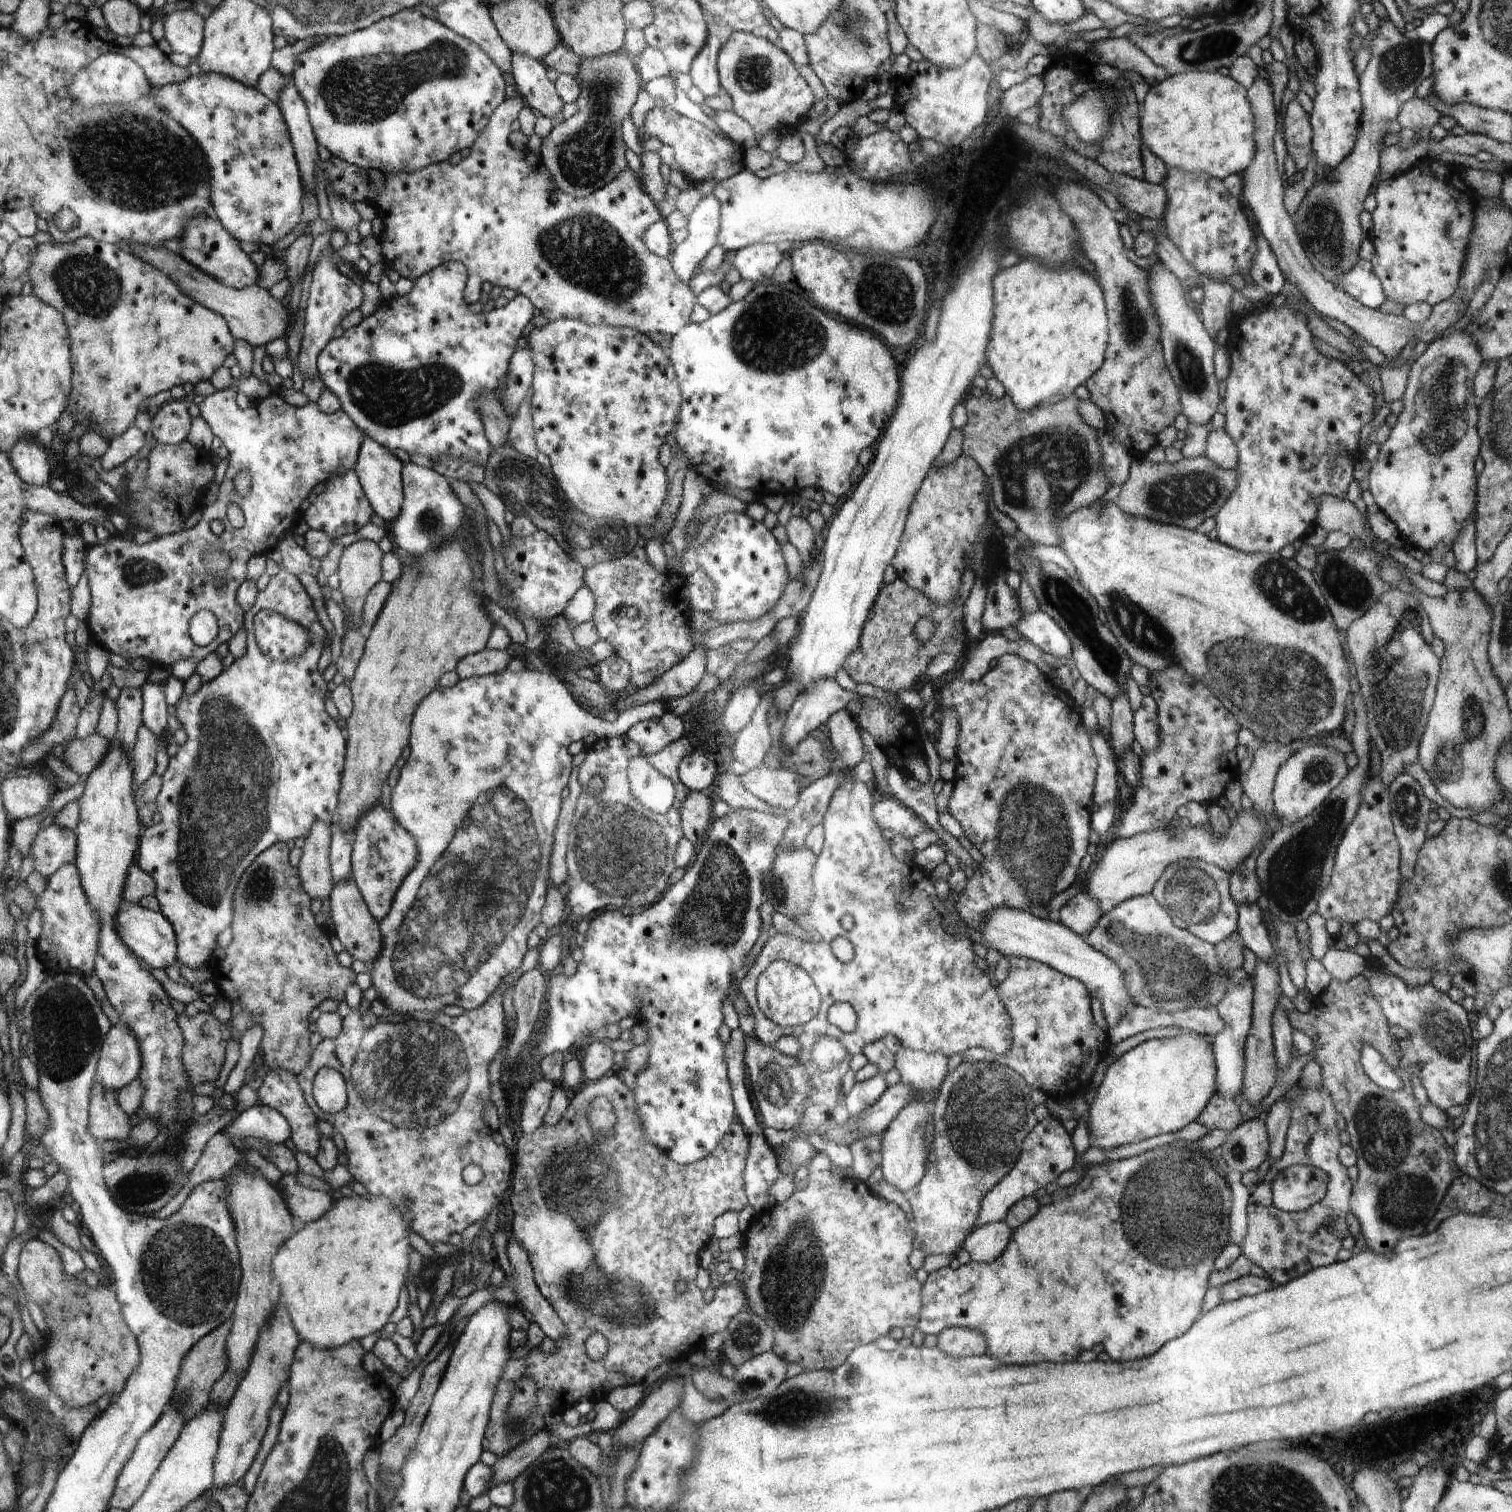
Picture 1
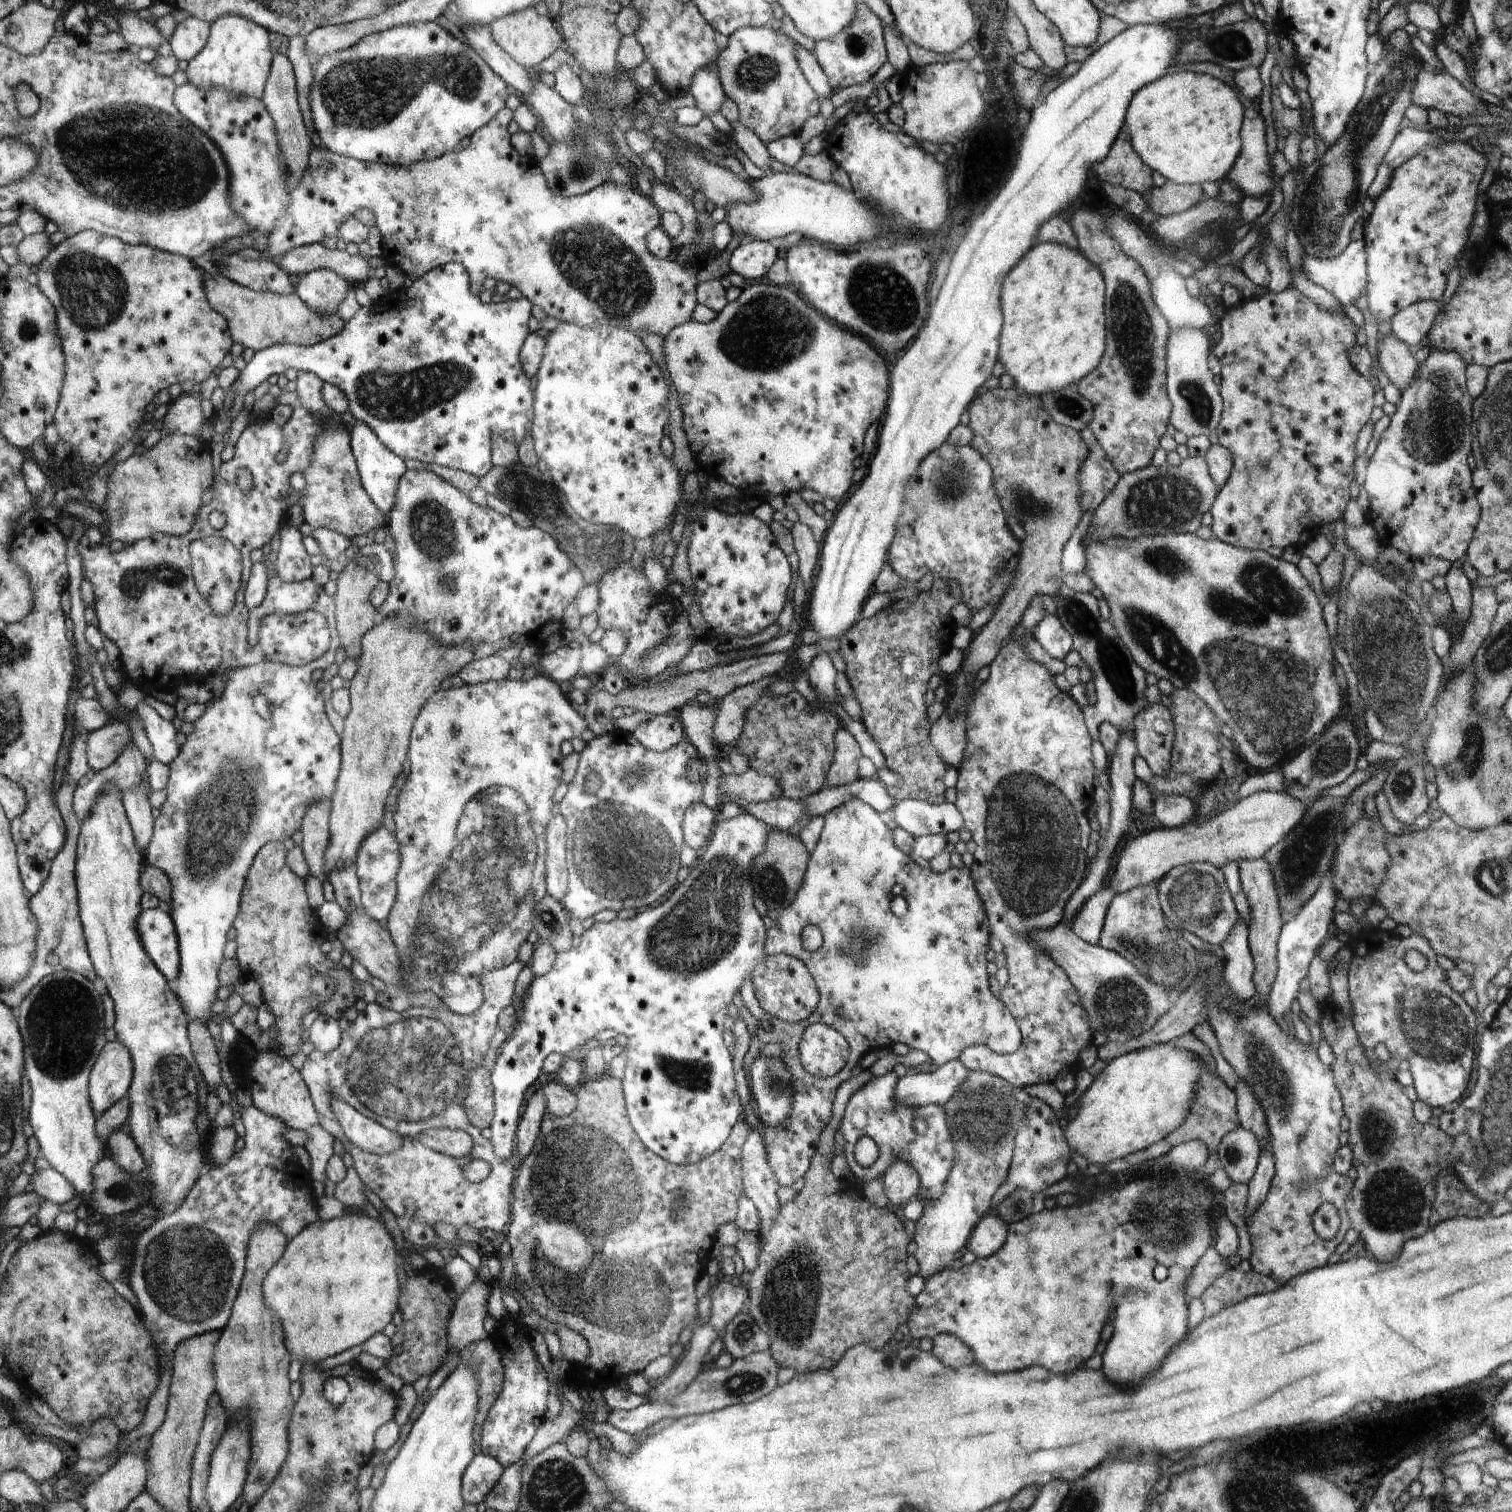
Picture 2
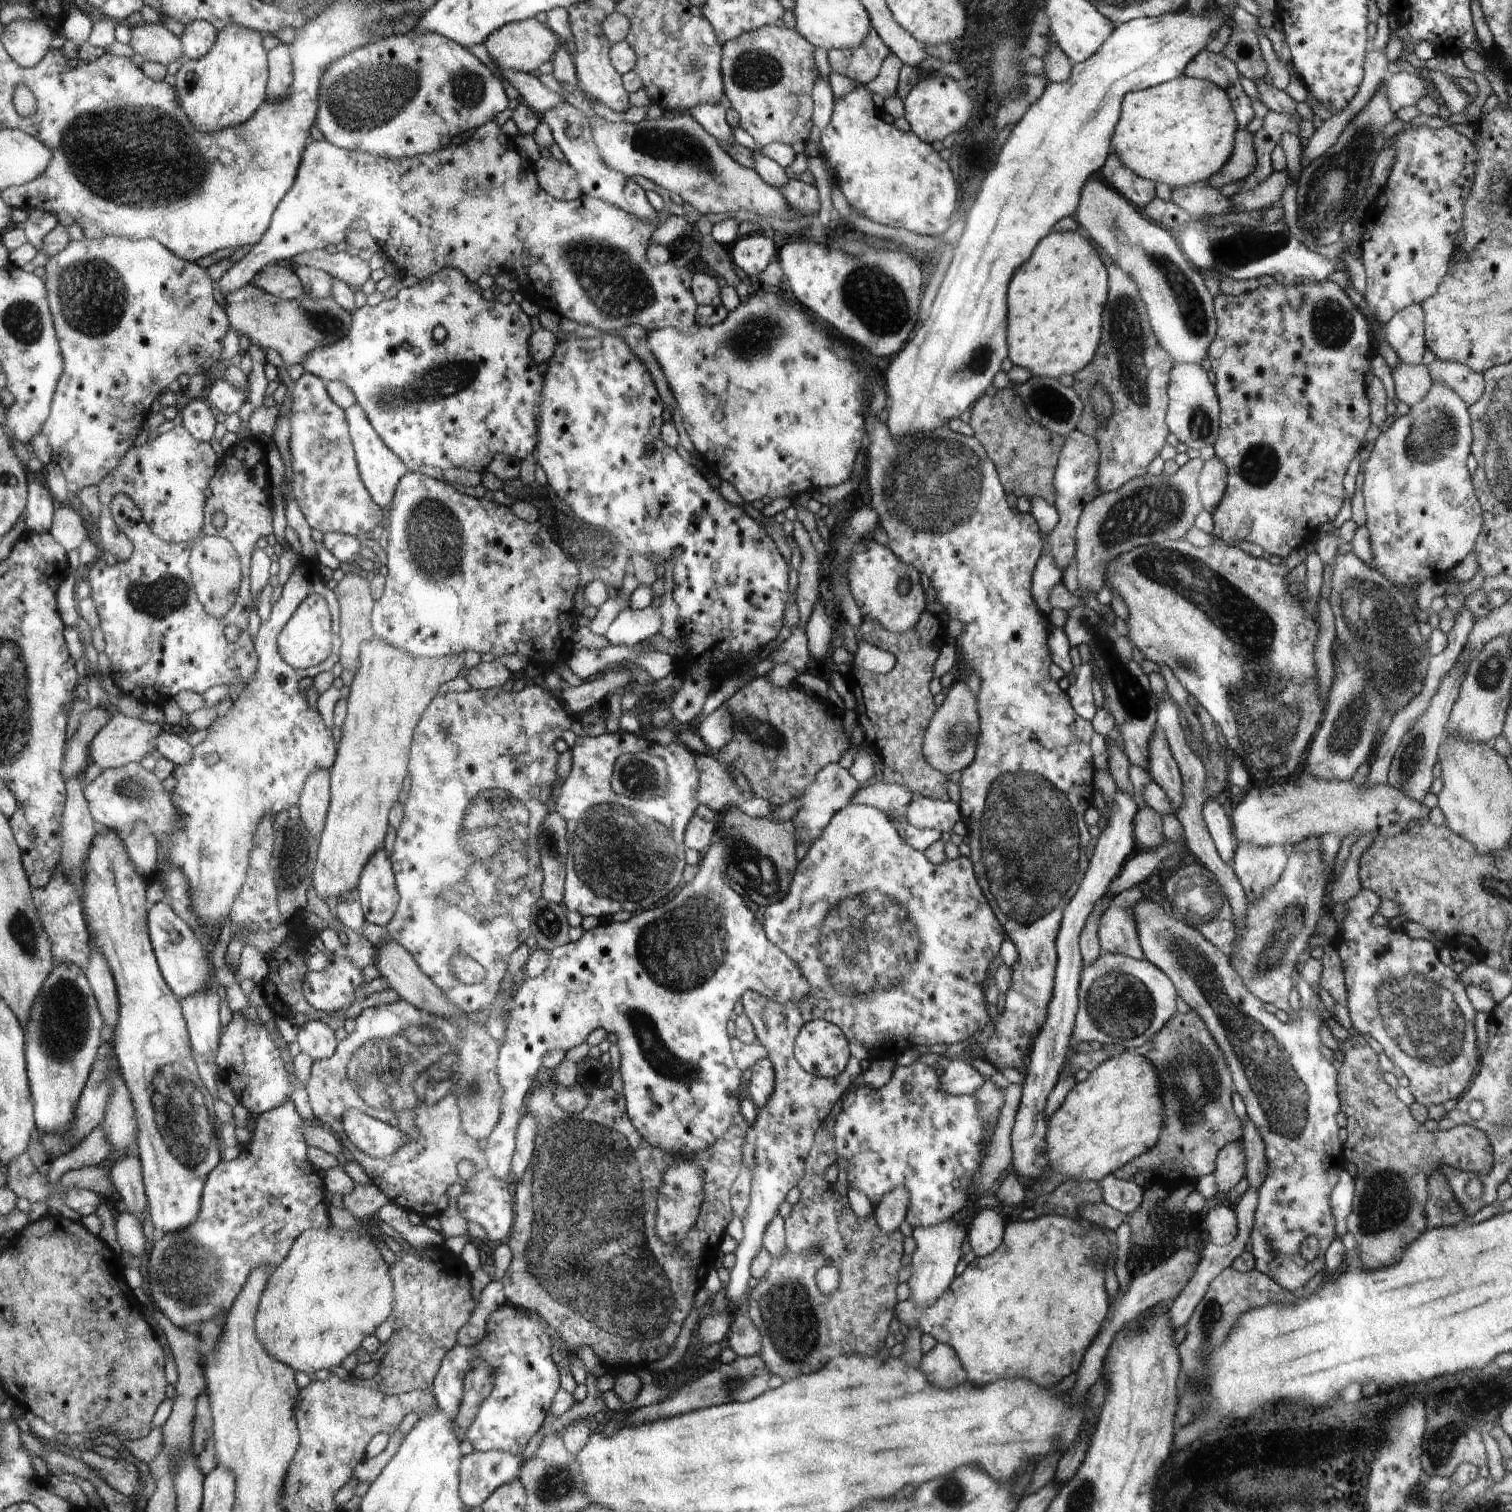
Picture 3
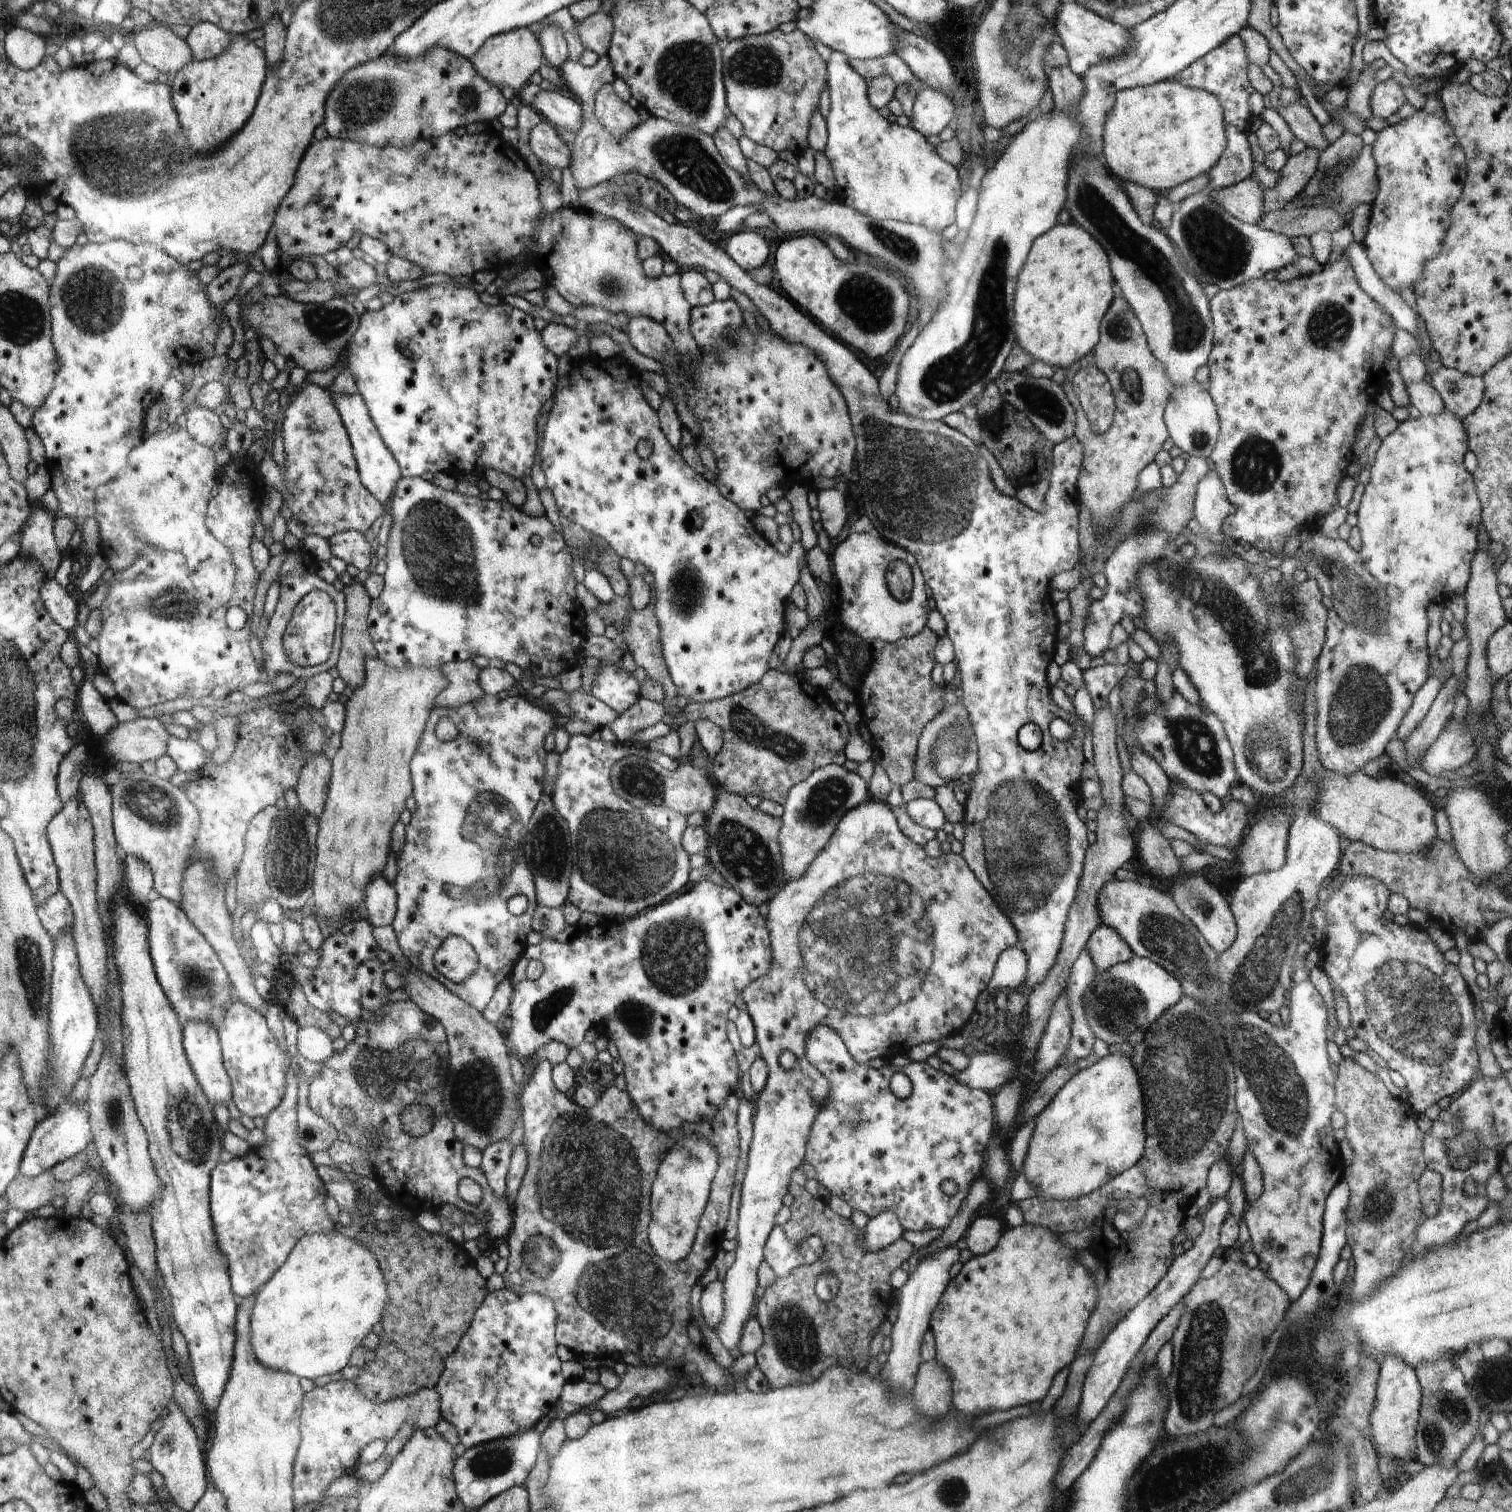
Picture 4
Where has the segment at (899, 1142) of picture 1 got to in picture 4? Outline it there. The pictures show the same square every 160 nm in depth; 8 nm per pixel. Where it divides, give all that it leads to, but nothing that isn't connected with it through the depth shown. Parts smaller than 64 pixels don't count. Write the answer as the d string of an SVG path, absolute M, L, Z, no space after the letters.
M892 1210L870 1219L863 1230L864 1246L868 1252L878 1252L892 1245L903 1236L902 1224Z

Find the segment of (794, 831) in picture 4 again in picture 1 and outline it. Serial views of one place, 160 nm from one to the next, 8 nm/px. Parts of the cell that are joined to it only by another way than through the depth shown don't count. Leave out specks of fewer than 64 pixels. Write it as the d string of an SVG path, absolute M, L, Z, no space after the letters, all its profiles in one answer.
M844 709L835 712L826 725L829 729L829 740L838 758L846 768L853 769L864 758L864 746L860 740L858 724Z

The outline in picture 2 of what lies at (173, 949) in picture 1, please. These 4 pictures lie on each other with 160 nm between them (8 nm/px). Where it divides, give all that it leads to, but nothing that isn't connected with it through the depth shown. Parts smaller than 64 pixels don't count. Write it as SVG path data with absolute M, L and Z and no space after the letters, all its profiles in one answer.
M162 905L144 909L139 930L156 967L174 985L179 980L181 970L181 948L173 916Z

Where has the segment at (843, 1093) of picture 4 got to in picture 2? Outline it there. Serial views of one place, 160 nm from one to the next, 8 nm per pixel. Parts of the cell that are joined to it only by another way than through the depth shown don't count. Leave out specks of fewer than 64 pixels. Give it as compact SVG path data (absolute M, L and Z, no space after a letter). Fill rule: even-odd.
M813 1023L803 1030L797 1046L798 1060L804 1071L815 1078L828 1078L847 1065L850 1047L839 1031L826 1023ZM894 1071L888 1072L885 1076L872 1078L866 1086L862 1086L848 1102L841 1126L839 1127L846 1140L845 1159L851 1170L851 1175L860 1179L863 1183L878 1179L883 1180L888 1169L896 1161L904 1160L908 1162L914 1170L919 1172L919 1193L918 1199L923 1204L936 1202L944 1194L947 1188L947 1181L951 1176L952 1169L955 1168L957 1151L955 1150L955 1140L953 1132L947 1119L947 1108L944 1105L928 1104L927 1106L904 1106L897 1099L897 1088L899 1078ZM920 1116L928 1124L928 1133L917 1134L912 1128L912 1120ZM868 1136L878 1145L880 1155L878 1160L863 1168L855 1160L855 1144L862 1138Z

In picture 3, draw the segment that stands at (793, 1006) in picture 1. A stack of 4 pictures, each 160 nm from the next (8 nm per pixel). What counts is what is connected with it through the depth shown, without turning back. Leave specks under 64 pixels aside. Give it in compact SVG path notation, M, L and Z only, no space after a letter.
M721 839L720 842L709 846L709 849L702 855L699 870L693 880L686 883L686 886L672 900L666 902L663 906L640 911L640 914L634 914L628 922L608 922L608 924L604 922L602 926L597 925L596 928L585 931L578 941L572 941L553 948L551 951L546 951L549 954L549 967L539 977L526 978L522 986L512 993L506 1008L505 1035L501 1040L499 1064L497 1065L499 1082L504 1090L502 1116L494 1132L483 1143L483 1151L494 1178L510 1180L511 1160L515 1154L514 1136L517 1133L516 1126L519 1126L522 1112L525 1112L522 1108L524 1108L526 1094L532 1088L532 1082L536 1078L538 1068L542 1066L540 1060L543 1060L547 1052L552 1049L562 1049L566 1052L582 1044L586 1040L586 1036L596 1028L604 1028L606 1032L613 1032L617 1036L617 1046L621 1056L619 1071L623 1080L622 1093L627 1106L627 1113L640 1134L653 1147L658 1147L663 1152L678 1158L690 1158L701 1150L714 1145L727 1132L735 1118L735 1114L740 1112L740 1104L736 1100L738 1098L738 1088L740 1088L740 1070L734 1066L735 1058L732 1058L733 1052L730 1052L730 1040L728 1040L728 1034L726 1034L728 1016L730 1016L734 1004L747 991L756 991L777 1003L792 1004L792 1006L798 1005L802 999L808 997L811 993L811 985L807 982L801 968L795 962L792 962L791 958L788 958L788 955L780 950L780 947L772 943L767 934L764 934L762 924L756 922L756 916L744 904L742 896L730 888L730 881L732 881L732 878L729 873L729 852L725 840Z

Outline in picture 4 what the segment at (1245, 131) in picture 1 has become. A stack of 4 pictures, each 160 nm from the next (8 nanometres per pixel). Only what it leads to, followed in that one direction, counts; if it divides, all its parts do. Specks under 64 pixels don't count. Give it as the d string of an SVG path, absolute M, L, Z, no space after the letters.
M1174 79L1118 90L1102 134L1102 157L1110 172L1157 195L1207 174L1226 148L1218 98L1206 90L1183 86Z

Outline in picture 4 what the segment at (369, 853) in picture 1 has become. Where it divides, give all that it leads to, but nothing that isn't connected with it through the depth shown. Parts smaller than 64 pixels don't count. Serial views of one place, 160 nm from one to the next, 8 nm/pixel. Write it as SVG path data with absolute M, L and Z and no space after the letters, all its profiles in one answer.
M382 874L372 881L367 888L364 904L368 911L367 921L372 928L391 926L398 913L398 892L393 883L389 882Z

